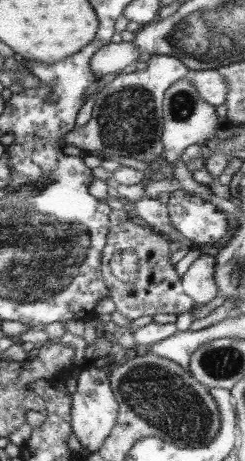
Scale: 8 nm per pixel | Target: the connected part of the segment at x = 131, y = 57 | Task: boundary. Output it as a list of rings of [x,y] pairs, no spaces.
[[[120,41],[119,44],[110,43],[93,54],[91,65],[98,79],[112,72],[122,72],[126,66],[138,60],[138,50],[132,42]]]

